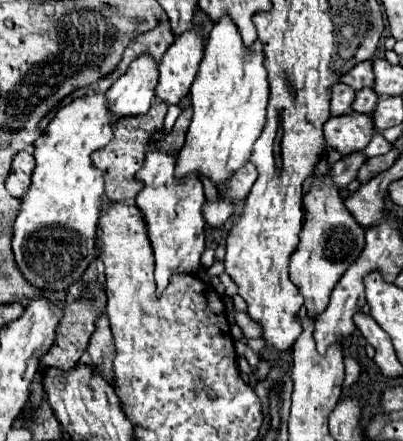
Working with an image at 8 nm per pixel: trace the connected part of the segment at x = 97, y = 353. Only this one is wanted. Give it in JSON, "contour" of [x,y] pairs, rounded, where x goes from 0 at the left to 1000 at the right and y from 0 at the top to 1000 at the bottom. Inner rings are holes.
{"contour":[[[248,710],[243,723],[238,723],[238,746],[233,746],[228,764],[223,764],[218,800],[223,800],[228,819],[233,819],[233,828],[243,828],[248,846],[268,846],[273,864],[283,868],[278,819],[288,810],[288,791],[283,791],[283,773],[278,773],[278,755],[273,755],[263,710]]]}

